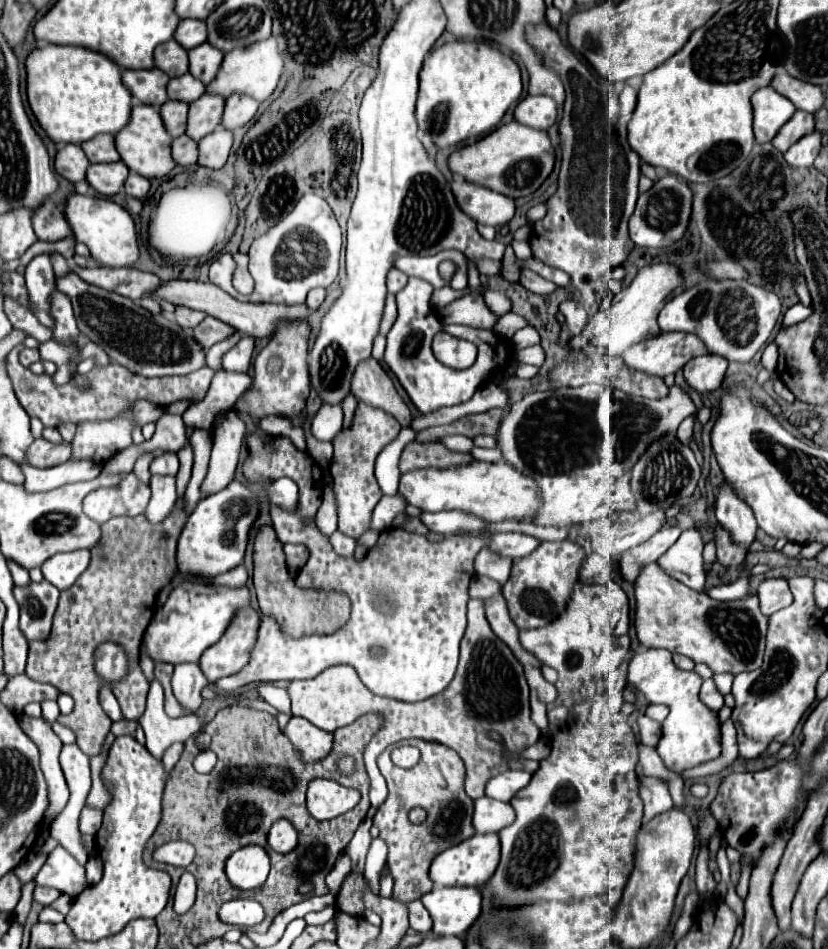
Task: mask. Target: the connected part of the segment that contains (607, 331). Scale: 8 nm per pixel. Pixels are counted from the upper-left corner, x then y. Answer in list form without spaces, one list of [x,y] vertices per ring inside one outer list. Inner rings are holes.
[[[653,263],[639,269],[631,285],[623,289],[623,299],[619,299],[619,293],[613,295],[611,299],[605,297],[601,309],[595,315],[591,315],[587,323],[587,333],[591,337],[591,343],[607,349],[611,355],[621,355],[631,345],[657,337],[659,335],[657,315],[663,309],[663,301],[681,285],[683,285],[683,273],[673,263]]]

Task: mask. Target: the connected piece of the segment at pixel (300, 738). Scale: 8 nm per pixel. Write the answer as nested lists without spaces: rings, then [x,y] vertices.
[[[293,717],[285,725],[283,735],[291,741],[295,751],[301,755],[303,763],[315,763],[331,751],[333,733],[327,733],[327,731],[315,727],[307,719]]]

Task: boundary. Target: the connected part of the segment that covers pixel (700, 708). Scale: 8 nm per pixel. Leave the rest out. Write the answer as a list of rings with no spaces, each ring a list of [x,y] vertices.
[[[643,649],[631,659],[627,681],[635,685],[647,703],[665,703],[671,709],[661,725],[661,739],[657,745],[657,753],[667,769],[683,771],[721,757],[723,745],[719,713],[701,701],[699,687],[703,683],[703,677],[699,673],[679,669],[667,649]]]

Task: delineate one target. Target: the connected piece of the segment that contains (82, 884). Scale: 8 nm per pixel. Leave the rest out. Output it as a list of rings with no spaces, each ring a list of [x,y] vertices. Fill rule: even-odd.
[[[59,844],[48,855],[45,865],[37,873],[35,885],[53,887],[75,898],[87,887],[85,867],[79,865],[77,859]]]

